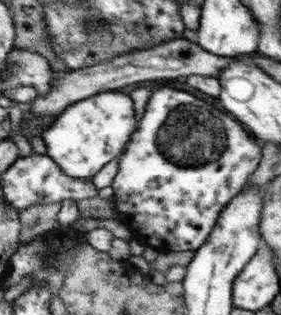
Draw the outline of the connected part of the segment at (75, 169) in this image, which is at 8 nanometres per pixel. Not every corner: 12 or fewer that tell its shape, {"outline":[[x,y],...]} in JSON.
{"outline":[[130,94],[68,106],[41,133],[74,179],[94,177],[137,128]]}

